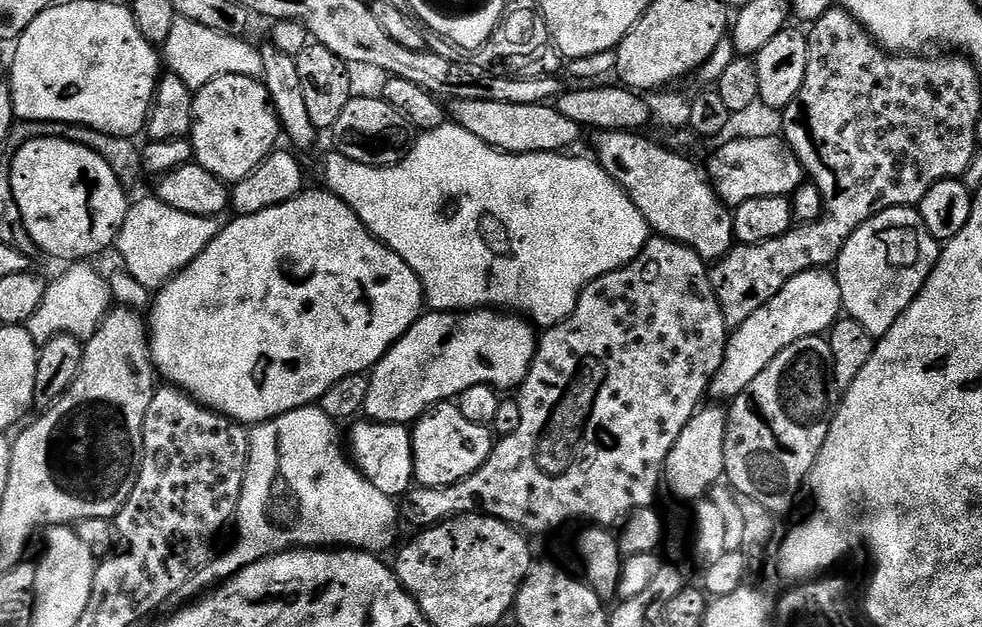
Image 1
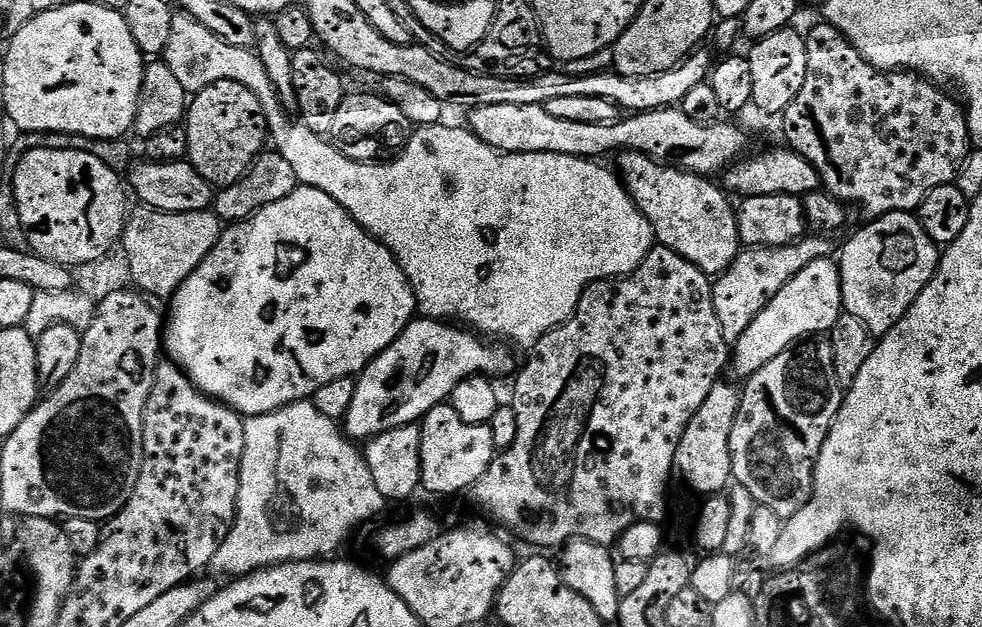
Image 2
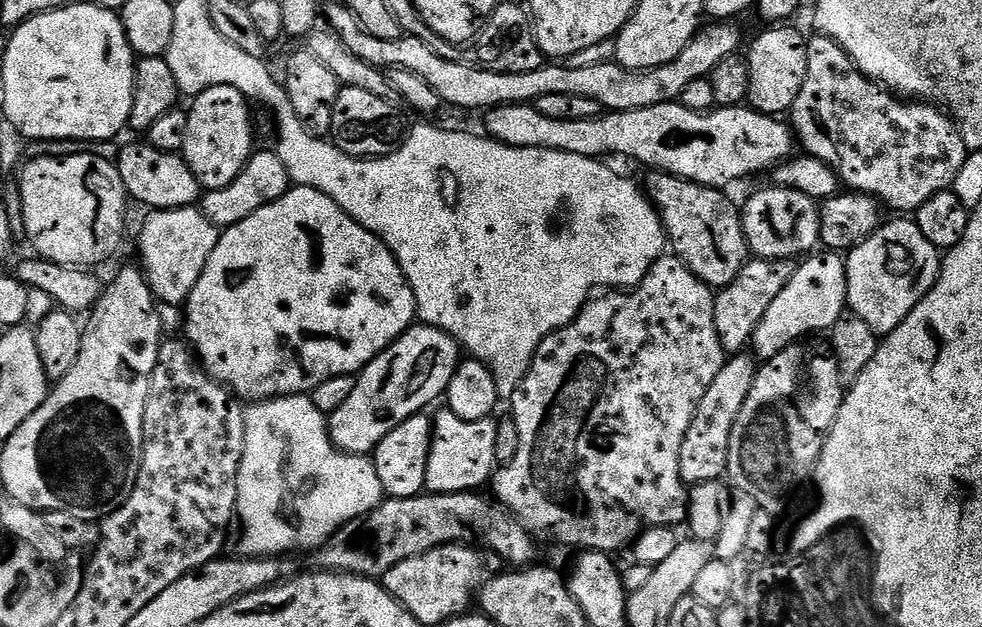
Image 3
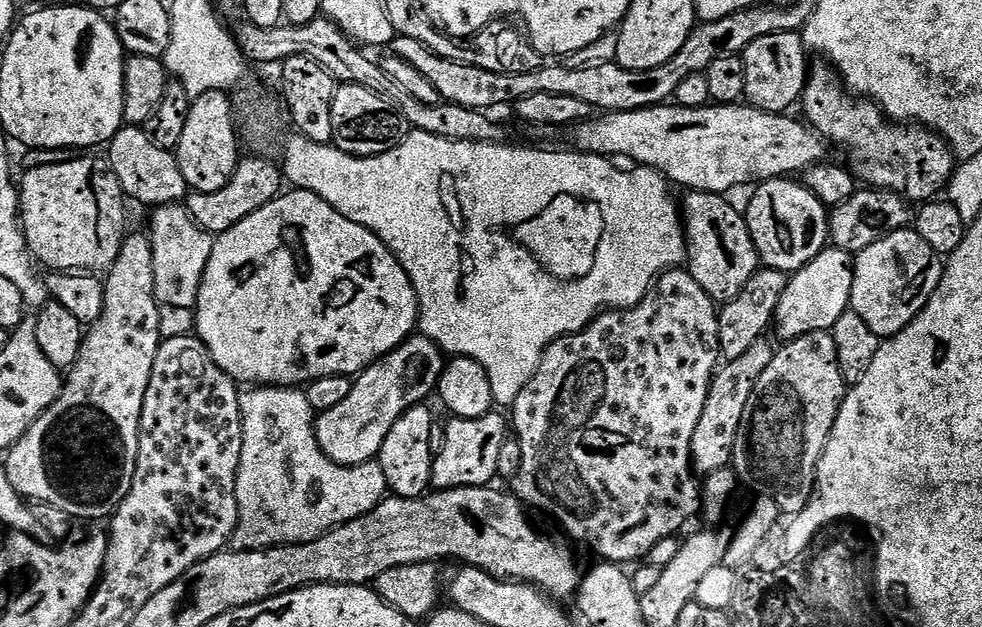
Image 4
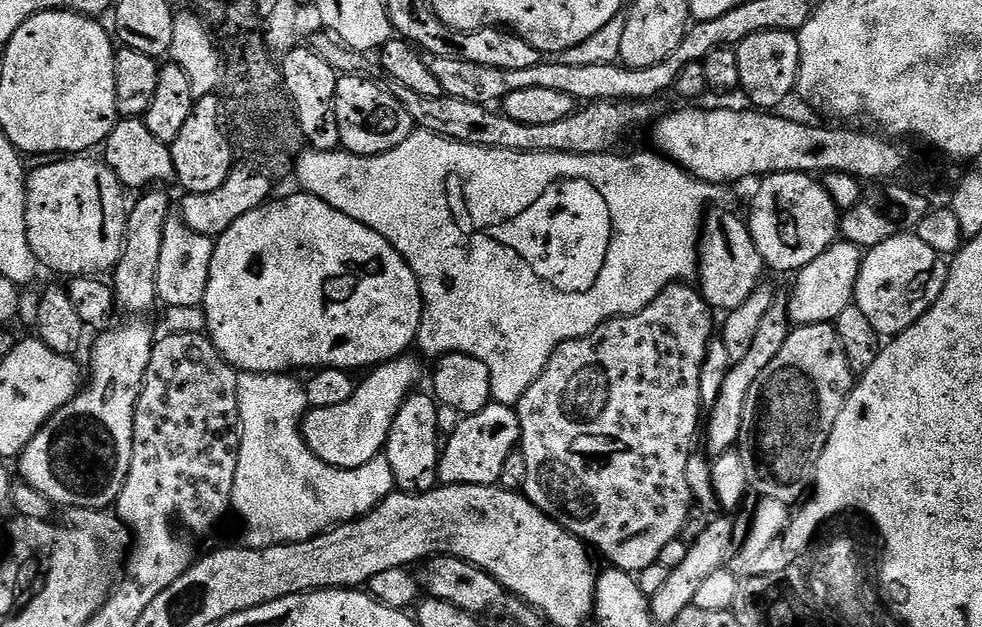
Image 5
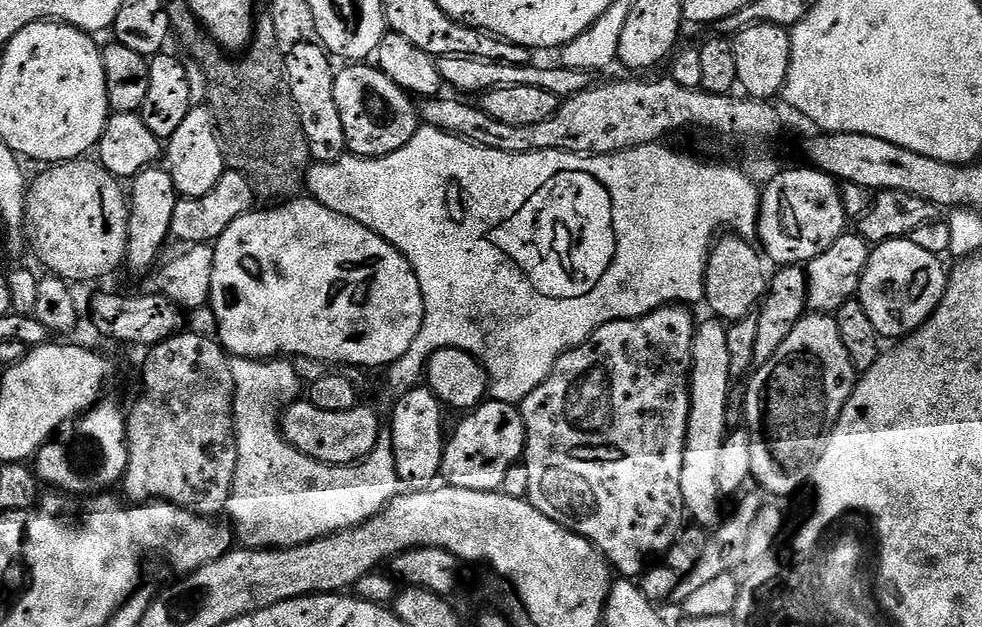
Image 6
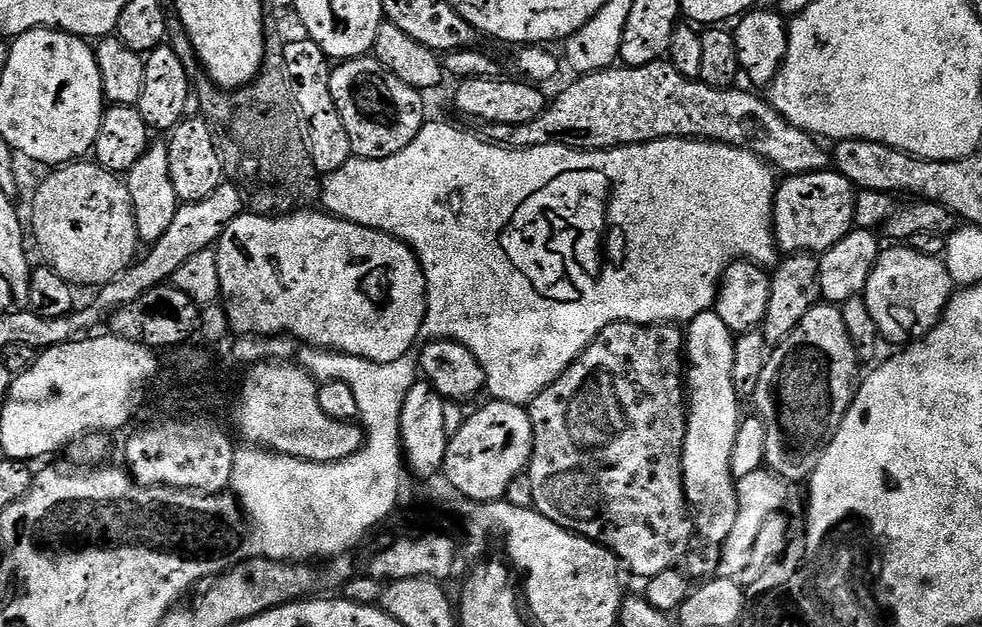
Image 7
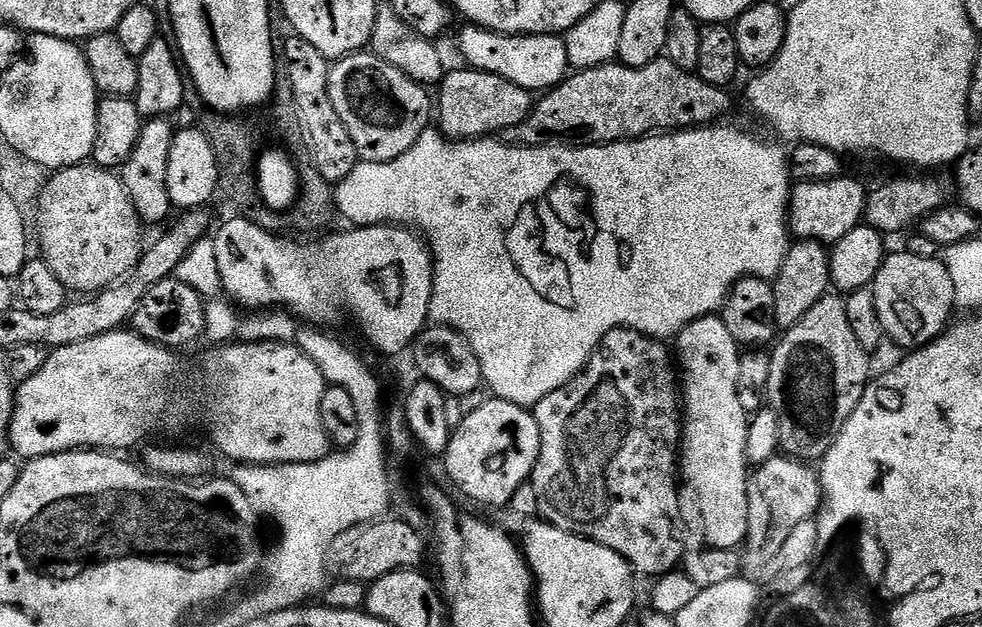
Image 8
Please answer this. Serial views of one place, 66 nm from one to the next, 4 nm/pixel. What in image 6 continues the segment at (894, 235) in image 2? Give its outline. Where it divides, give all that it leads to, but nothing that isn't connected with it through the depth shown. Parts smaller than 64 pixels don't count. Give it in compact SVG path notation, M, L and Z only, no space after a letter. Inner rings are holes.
M910 238L887 240L869 251L858 299L880 337L899 341L917 332L932 317L948 288L949 273L946 268L944 272L944 262L941 257L914 246Z

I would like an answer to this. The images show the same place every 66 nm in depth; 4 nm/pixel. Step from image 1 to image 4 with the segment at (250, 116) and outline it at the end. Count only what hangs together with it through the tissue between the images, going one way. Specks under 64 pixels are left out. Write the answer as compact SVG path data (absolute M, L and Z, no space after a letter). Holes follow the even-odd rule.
M213 90L193 99L190 118L186 118L182 142L178 142L175 153L182 178L186 178L192 192L214 194L214 190L222 190L230 182L242 159L242 144L237 135L233 101L227 91Z

